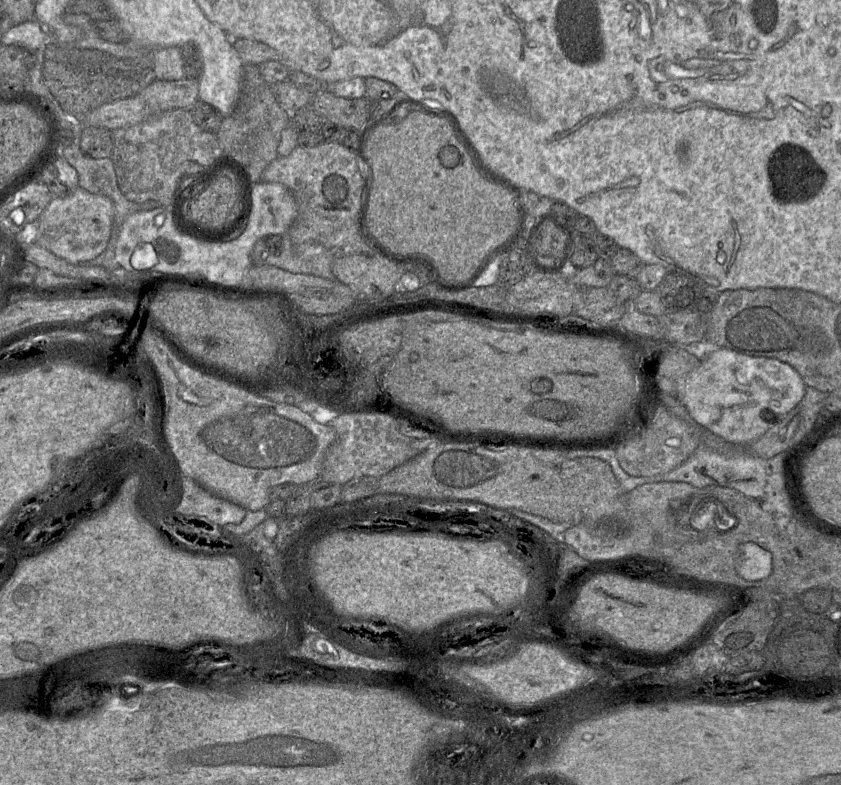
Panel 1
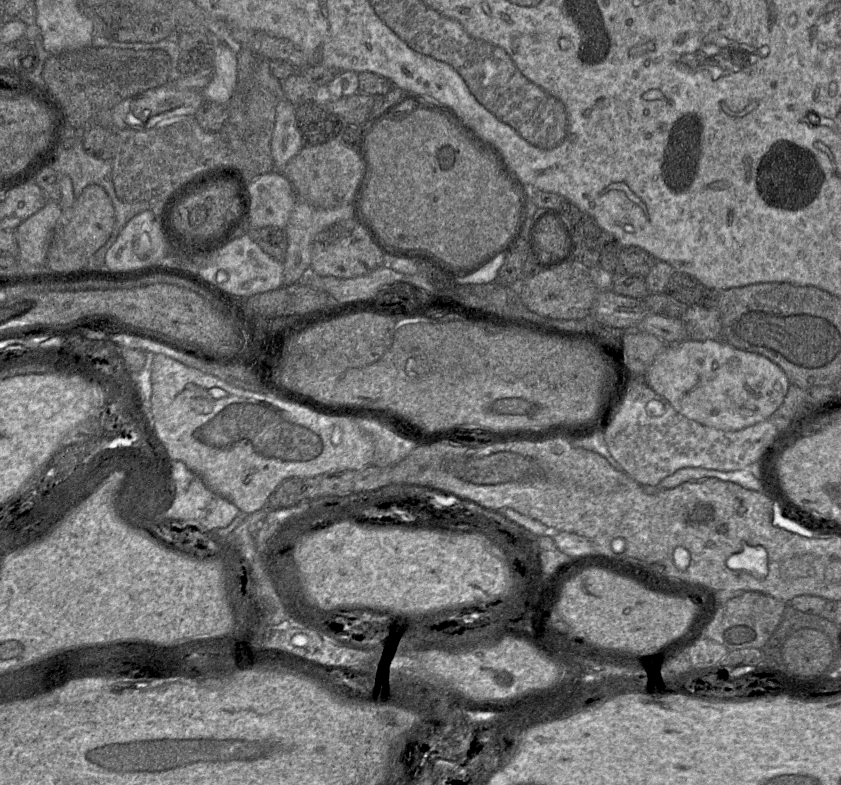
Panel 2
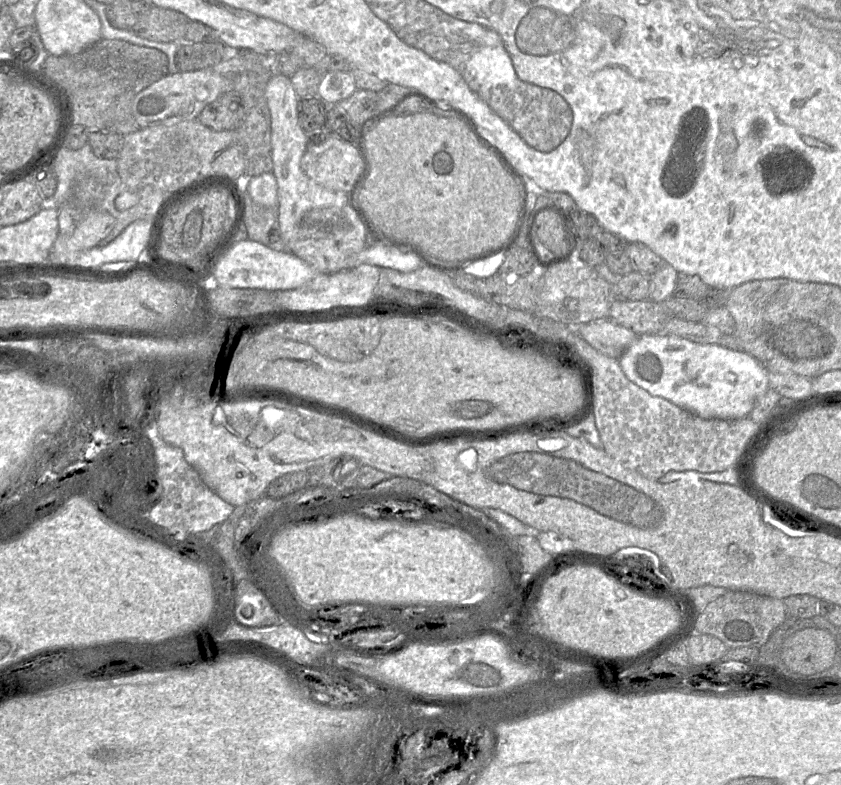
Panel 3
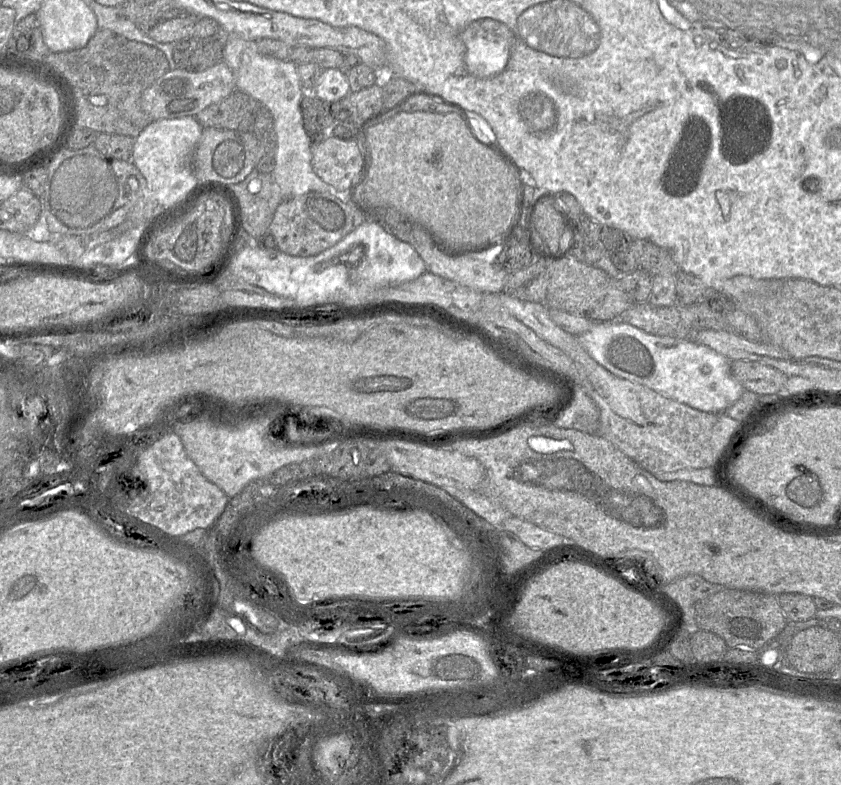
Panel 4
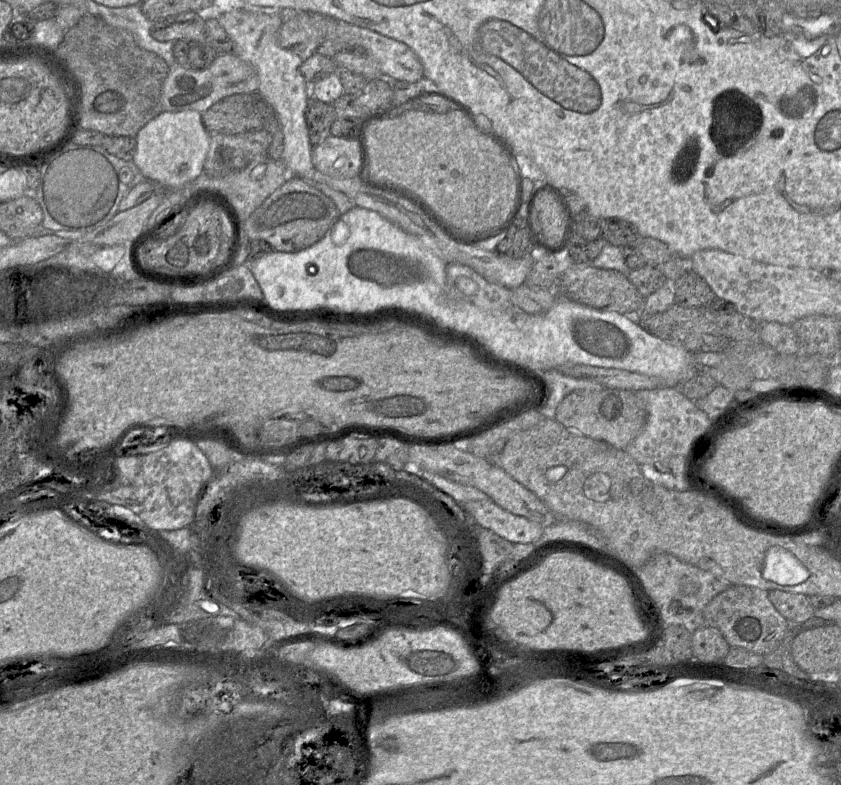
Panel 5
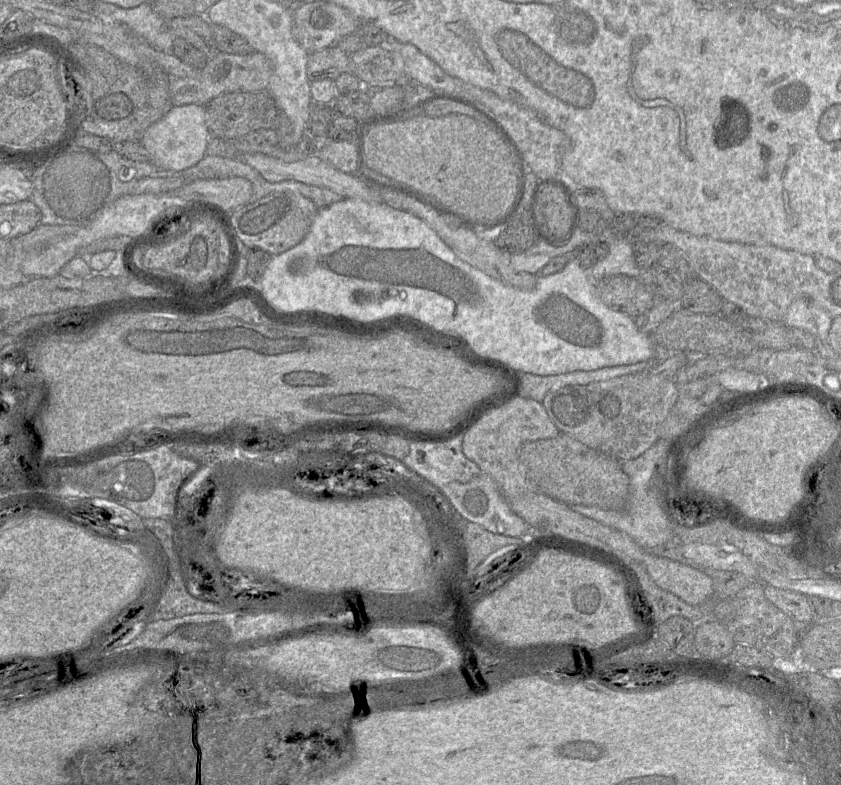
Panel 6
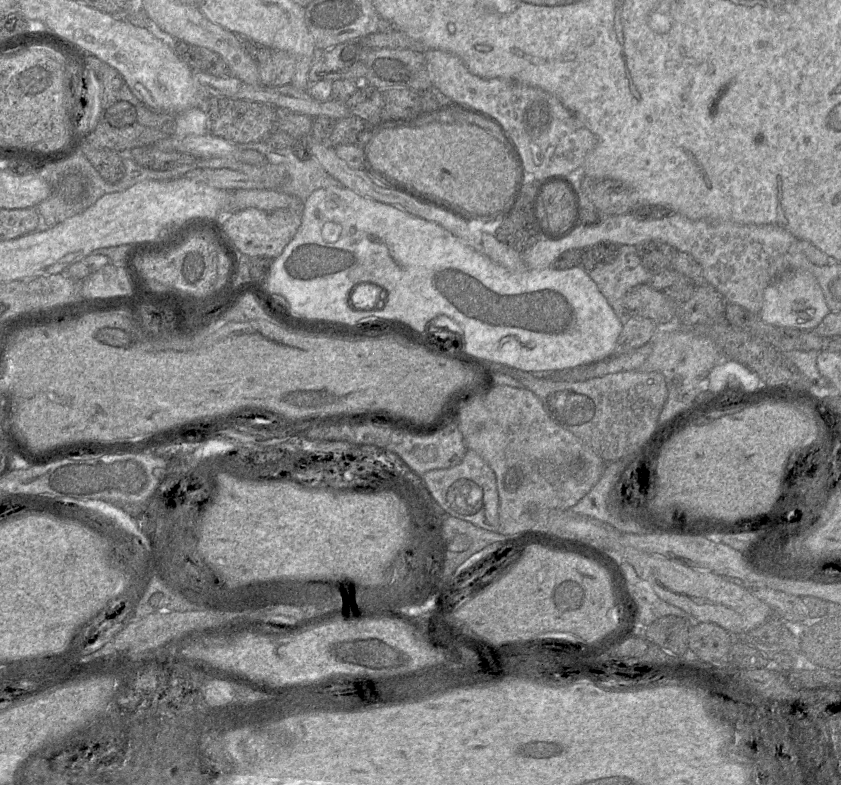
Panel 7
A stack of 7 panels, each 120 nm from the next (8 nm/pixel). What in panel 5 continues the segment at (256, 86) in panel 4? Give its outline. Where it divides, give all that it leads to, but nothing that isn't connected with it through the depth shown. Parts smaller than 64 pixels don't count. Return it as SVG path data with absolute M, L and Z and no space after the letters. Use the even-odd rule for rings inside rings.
M232 10L218 13L218 20L233 42L233 53L256 70L259 78L258 92L278 116L284 135L282 161L289 174L314 181L313 148L305 118L306 108L311 98L311 88L301 72L304 59L279 44L278 33L285 21L282 12L266 14Z

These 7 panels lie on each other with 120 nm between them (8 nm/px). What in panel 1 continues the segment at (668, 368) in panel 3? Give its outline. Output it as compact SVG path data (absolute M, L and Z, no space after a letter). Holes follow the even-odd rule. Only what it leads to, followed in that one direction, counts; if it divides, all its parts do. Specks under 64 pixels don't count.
M719 347L701 360L686 377L680 392L680 401L694 422L735 446L748 446L776 422L798 408L806 391L800 374L789 364L776 358L757 357Z

